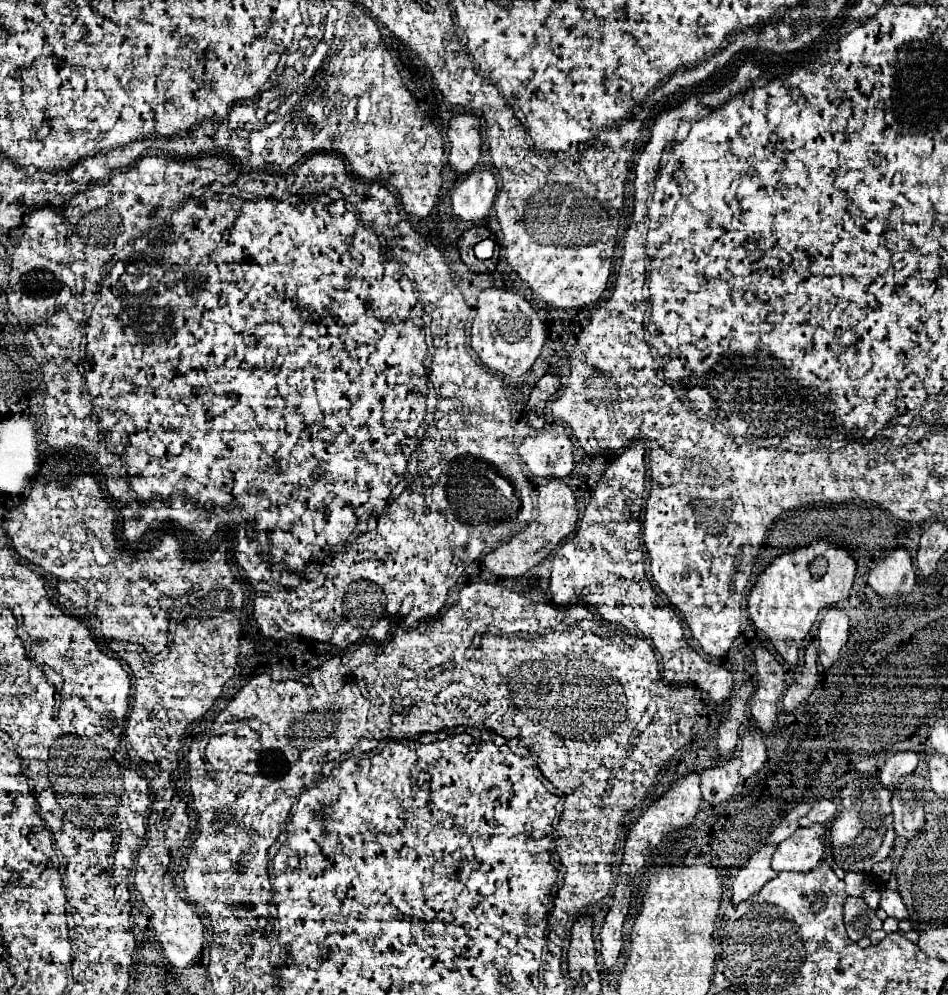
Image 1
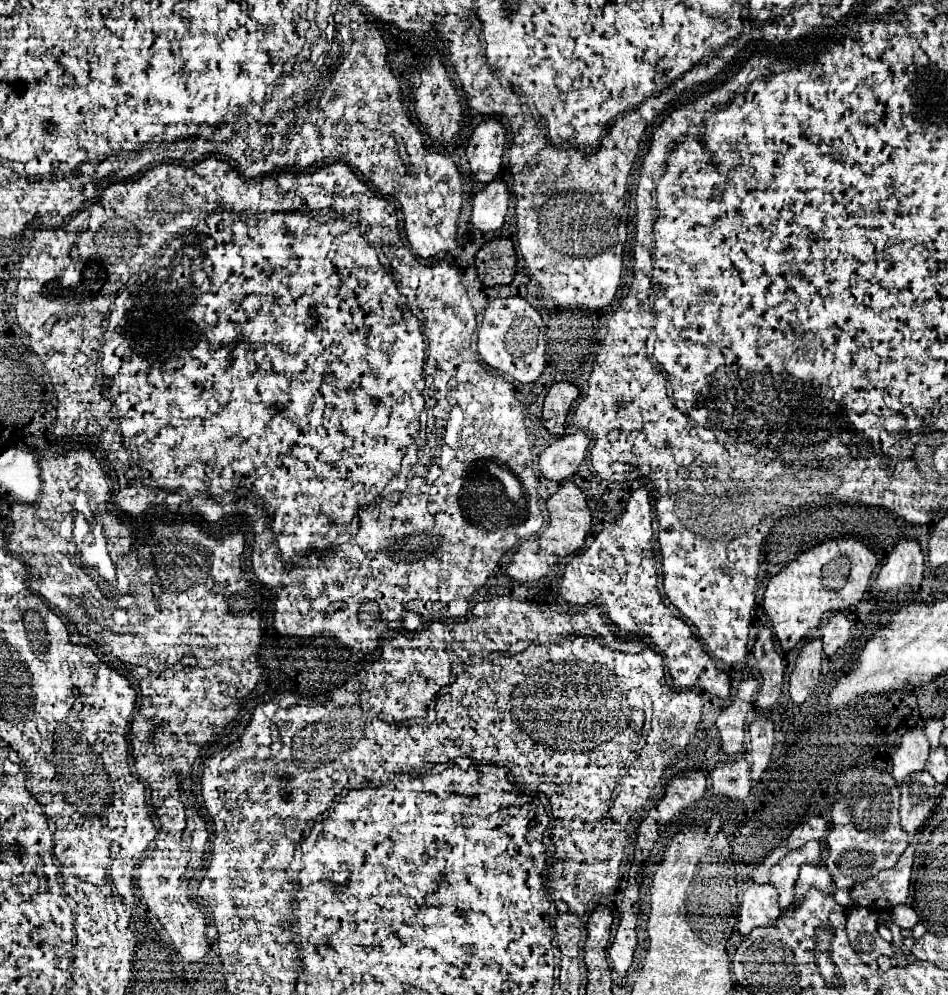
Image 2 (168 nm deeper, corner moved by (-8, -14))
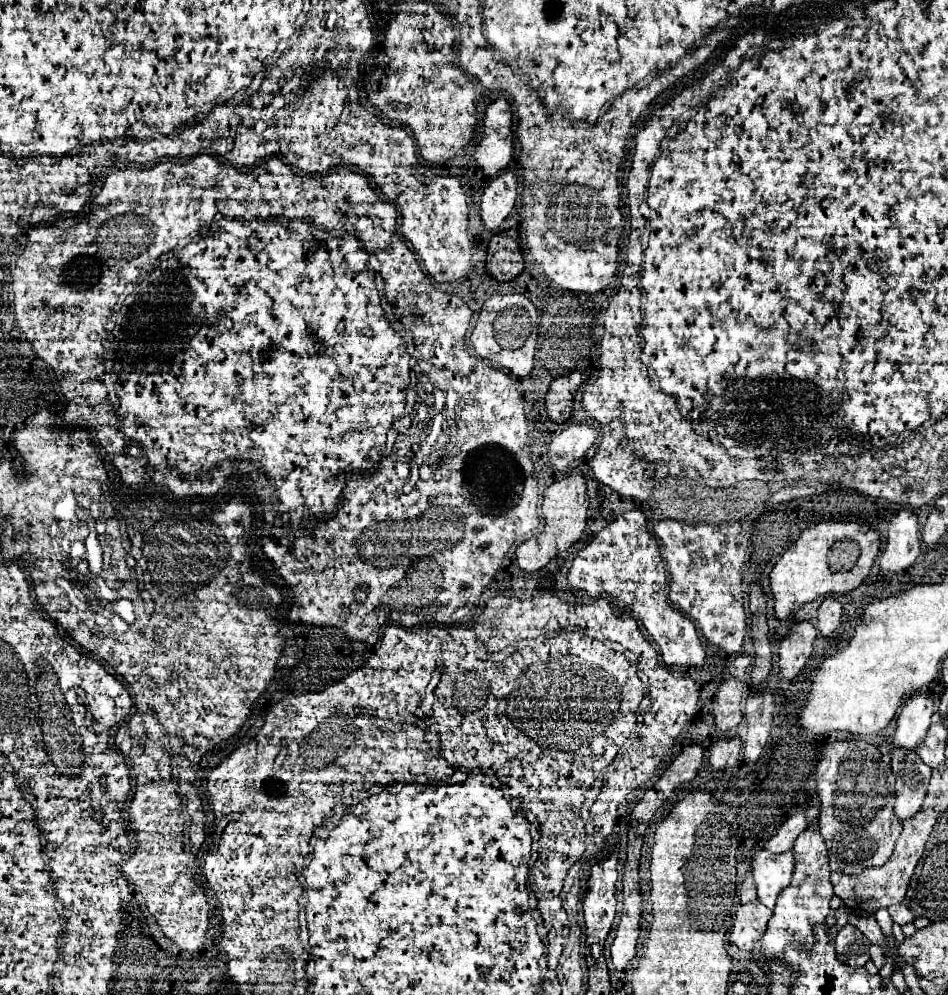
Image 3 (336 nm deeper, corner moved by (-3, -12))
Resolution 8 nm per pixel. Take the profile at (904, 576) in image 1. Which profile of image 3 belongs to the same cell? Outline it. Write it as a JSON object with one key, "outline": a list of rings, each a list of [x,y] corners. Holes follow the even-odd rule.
{"outline":[[[899,510],[889,522],[887,546],[881,556],[883,570],[907,570],[919,556],[919,524],[911,510]]]}

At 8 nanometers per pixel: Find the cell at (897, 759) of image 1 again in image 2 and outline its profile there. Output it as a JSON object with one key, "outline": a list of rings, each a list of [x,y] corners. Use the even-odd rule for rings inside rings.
{"outline":[[[916,726],[914,732],[904,734],[900,746],[892,756],[892,762],[894,762],[892,776],[896,784],[902,784],[902,780],[906,780],[914,772],[926,770],[928,754],[930,754],[930,744],[920,726]]]}

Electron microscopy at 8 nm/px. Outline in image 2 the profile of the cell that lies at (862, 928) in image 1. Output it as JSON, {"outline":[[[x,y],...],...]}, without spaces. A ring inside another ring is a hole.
{"outline":[[[852,906],[848,910],[848,924],[846,924],[848,940],[854,952],[860,956],[862,962],[872,962],[878,956],[892,956],[890,942],[886,942],[878,934],[878,916],[870,908]]]}

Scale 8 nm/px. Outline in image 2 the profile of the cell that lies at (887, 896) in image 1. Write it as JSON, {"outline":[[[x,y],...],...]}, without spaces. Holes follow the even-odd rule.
{"outline":[[[898,904],[896,908],[890,910],[890,914],[892,914],[894,922],[896,922],[900,928],[908,928],[908,930],[912,930],[912,928],[918,924],[918,916],[916,916],[916,912],[914,912],[910,906],[906,906],[906,904]]]}

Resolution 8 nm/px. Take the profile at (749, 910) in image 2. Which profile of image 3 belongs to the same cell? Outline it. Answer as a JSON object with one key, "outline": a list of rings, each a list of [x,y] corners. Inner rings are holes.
{"outline":[[[753,900],[749,904],[737,904],[735,906],[735,918],[733,918],[733,932],[731,942],[739,950],[753,950],[753,942],[763,934],[767,928],[767,922],[771,918],[771,910],[765,908],[759,900]]]}

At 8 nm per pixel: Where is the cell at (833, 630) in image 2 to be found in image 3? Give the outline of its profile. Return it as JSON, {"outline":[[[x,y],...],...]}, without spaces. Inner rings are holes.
{"outline":[[[825,598],[817,610],[817,628],[821,630],[823,636],[829,636],[841,620],[841,604],[835,598]]]}

